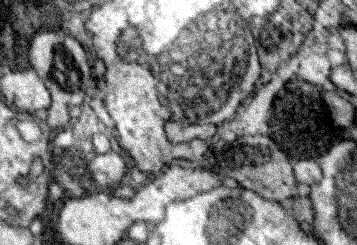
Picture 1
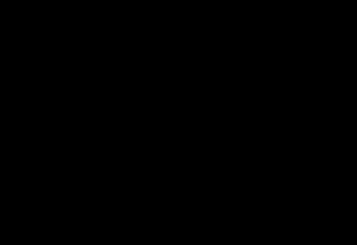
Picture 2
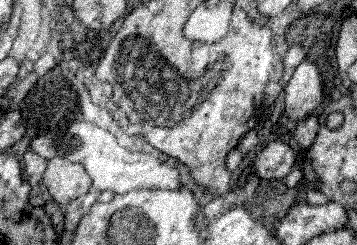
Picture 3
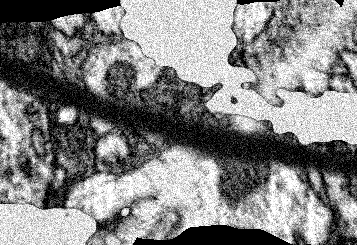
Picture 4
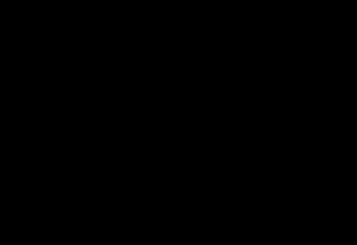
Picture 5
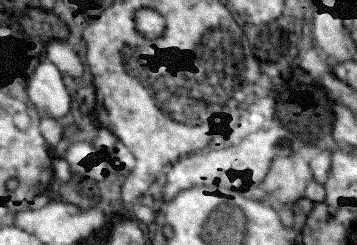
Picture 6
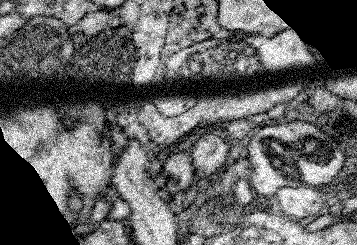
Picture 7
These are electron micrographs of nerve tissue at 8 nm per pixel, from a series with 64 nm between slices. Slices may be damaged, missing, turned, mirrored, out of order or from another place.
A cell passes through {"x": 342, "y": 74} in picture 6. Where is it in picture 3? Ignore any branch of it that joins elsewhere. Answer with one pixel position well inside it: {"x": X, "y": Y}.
{"x": 0, "y": 78}

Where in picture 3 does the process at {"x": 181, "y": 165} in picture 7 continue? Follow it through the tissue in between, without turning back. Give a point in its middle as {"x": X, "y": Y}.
{"x": 273, "y": 162}

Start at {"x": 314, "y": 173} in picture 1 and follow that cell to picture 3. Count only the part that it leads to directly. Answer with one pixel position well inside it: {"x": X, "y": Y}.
{"x": 33, "y": 166}

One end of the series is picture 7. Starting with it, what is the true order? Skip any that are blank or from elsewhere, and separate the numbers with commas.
7, 4, 1, 6, 3

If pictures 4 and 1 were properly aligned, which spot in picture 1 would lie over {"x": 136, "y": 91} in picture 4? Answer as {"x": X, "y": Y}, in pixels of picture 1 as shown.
{"x": 148, "y": 50}

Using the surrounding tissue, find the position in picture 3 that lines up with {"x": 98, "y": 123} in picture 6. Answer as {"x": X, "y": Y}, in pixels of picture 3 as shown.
{"x": 258, "y": 123}

